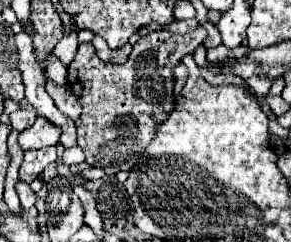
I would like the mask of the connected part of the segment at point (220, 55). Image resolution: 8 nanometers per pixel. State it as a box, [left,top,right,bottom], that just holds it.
[208,44,250,62]

